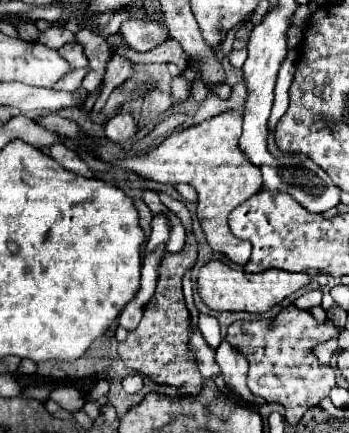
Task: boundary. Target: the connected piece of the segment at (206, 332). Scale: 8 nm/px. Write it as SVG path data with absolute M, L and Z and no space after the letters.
M203 314L203 322L201 322L201 328L203 336L213 344L213 348L217 348L221 344L221 334L219 334L219 322L209 316L209 314Z

